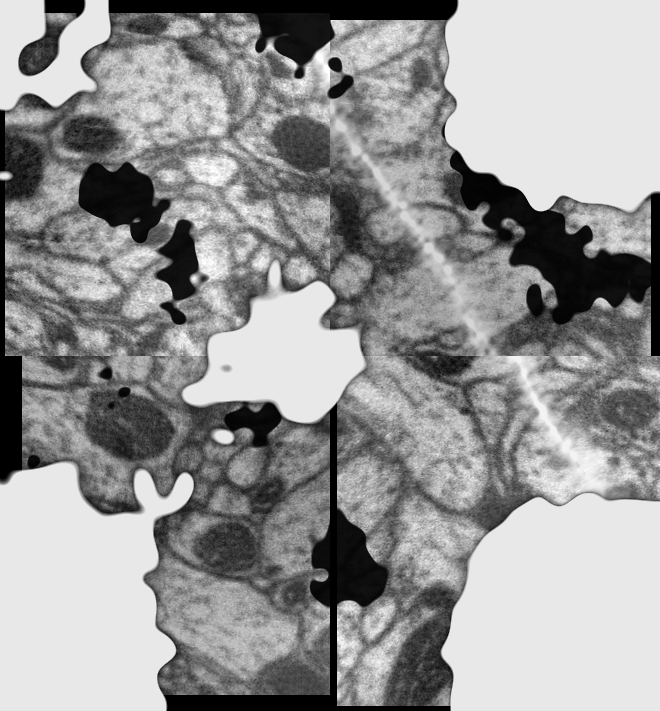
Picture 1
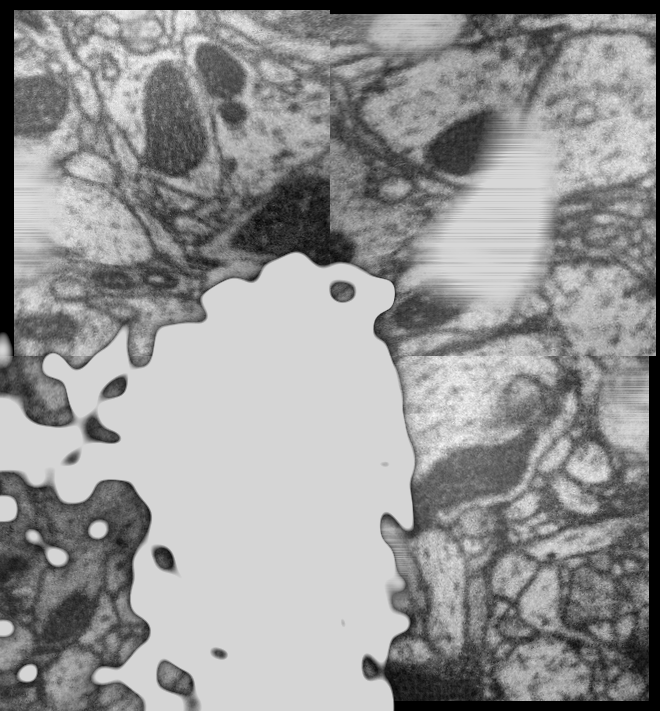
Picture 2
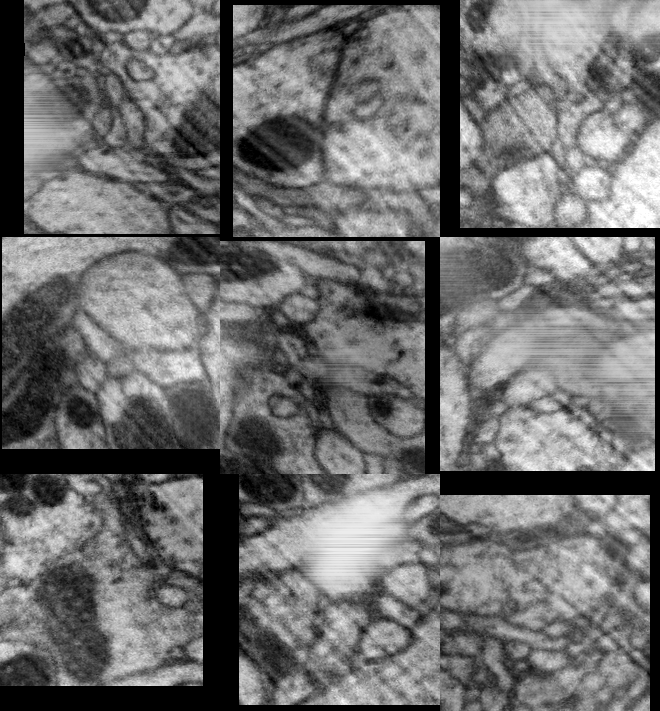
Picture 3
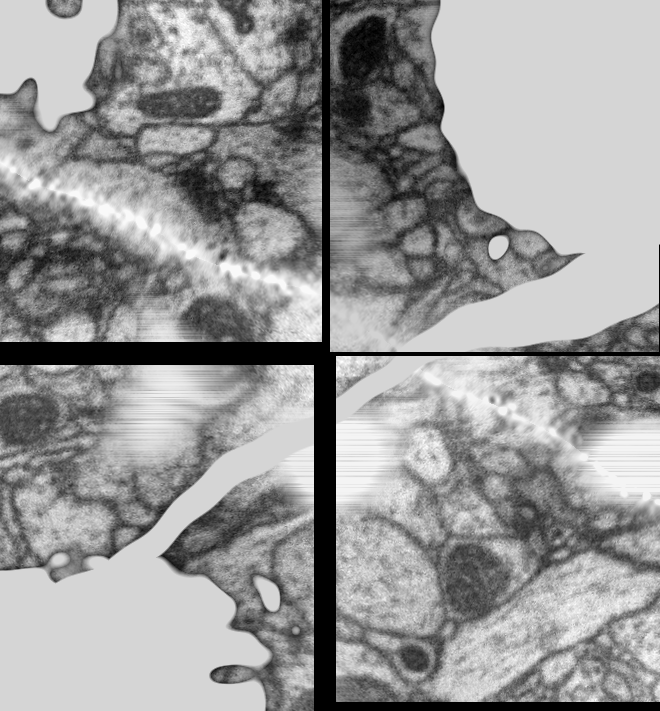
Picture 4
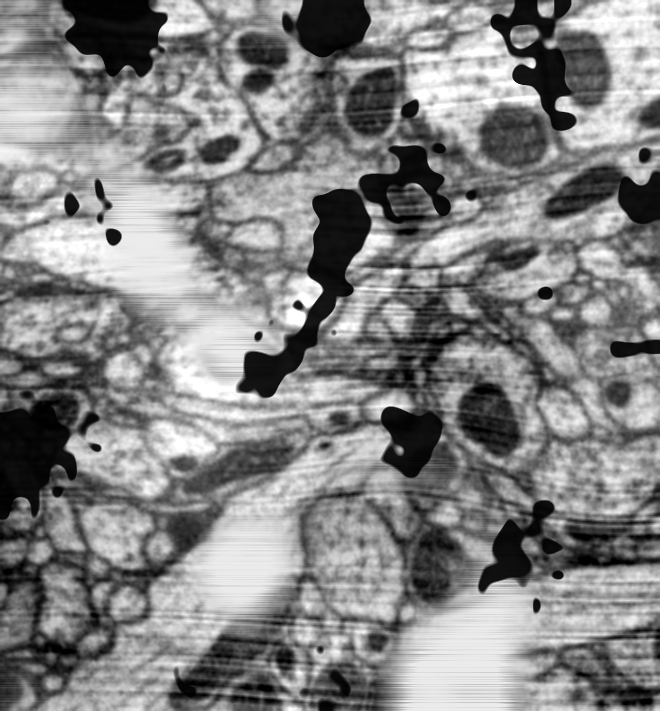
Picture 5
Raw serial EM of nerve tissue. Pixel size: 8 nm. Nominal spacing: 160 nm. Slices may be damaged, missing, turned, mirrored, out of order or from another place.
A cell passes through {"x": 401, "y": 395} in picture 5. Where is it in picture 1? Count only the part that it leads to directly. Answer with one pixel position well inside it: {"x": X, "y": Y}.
{"x": 244, "y": 471}

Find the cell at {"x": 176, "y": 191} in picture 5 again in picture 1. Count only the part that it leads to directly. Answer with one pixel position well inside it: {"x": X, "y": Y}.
{"x": 432, "y": 224}

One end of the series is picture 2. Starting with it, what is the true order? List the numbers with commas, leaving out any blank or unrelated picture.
2, 3, 5, 4, 1

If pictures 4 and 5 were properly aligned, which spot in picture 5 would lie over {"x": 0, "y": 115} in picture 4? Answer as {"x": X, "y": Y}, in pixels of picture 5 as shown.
{"x": 5, "y": 185}

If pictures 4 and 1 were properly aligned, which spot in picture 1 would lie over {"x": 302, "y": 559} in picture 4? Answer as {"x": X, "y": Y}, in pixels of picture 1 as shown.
{"x": 352, "y": 512}

